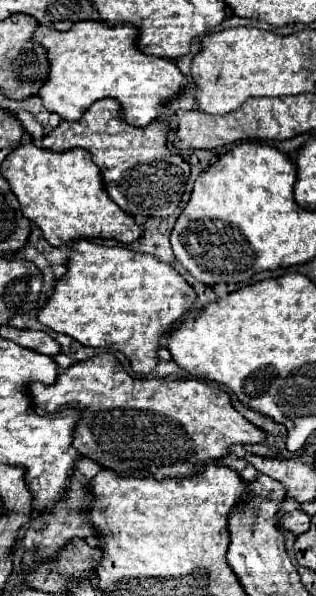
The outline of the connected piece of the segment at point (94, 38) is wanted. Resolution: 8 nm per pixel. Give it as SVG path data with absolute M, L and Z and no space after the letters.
M79 21L75 27L69 31L53 31L47 27L37 27L33 41L45 47L47 59L49 59L49 75L43 87L39 89L39 97L43 101L43 107L51 113L57 113L63 121L79 121L81 115L99 99L111 97L117 99L123 113L125 121L133 127L147 127L159 111L167 105L167 101L183 91L187 85L187 79L183 73L175 67L173 61L169 59L159 59L159 57L149 57L145 53L139 53L135 49L135 37L137 31L133 25L109 25L105 21Z

